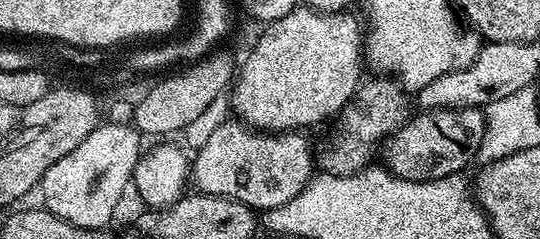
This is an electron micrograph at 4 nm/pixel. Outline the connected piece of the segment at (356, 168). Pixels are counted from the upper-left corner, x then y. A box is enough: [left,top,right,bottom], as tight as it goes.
[318,78,410,176]

